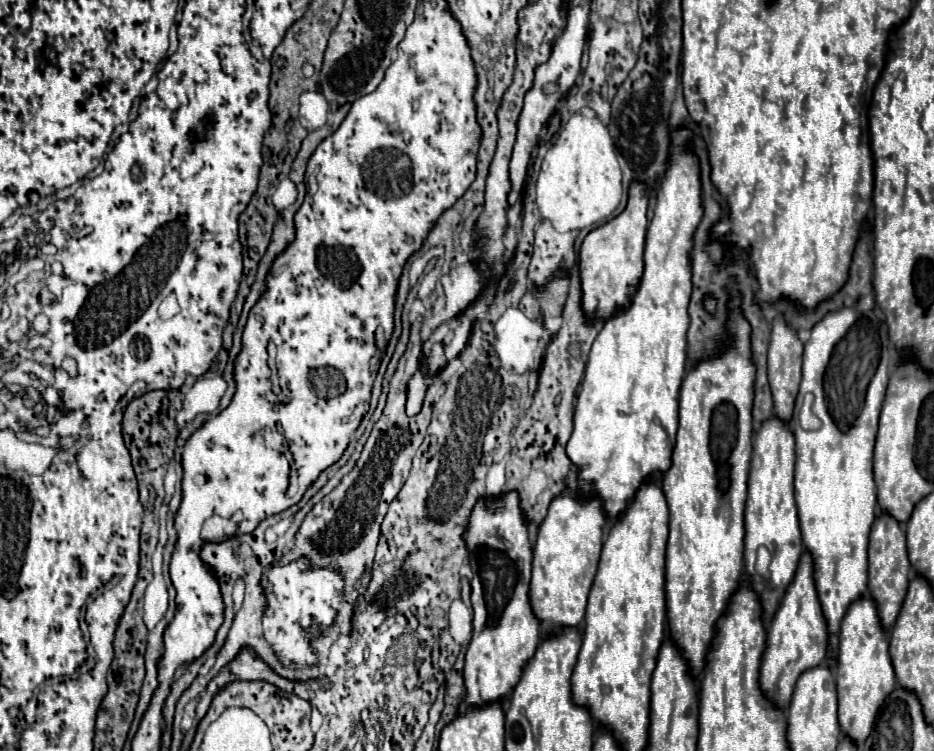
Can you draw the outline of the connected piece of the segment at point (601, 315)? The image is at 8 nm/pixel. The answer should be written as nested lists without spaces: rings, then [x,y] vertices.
[[[634,180],[630,184],[628,204],[622,210],[622,214],[618,214],[604,226],[594,228],[584,238],[580,248],[580,280],[582,280],[582,292],[584,292],[582,308],[590,320],[606,320],[608,316],[612,316],[612,308],[616,308],[616,304],[624,304],[624,300],[628,300],[628,288],[632,288],[632,284],[640,280],[640,272],[644,270],[644,236],[648,228],[648,204],[650,204],[648,186],[644,182]]]

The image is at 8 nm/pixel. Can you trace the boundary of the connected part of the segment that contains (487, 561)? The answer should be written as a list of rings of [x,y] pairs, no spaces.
[[[504,492],[492,500],[478,498],[462,540],[470,552],[470,566],[474,570],[470,580],[474,632],[466,652],[464,682],[468,704],[480,706],[504,700],[512,692],[512,684],[516,684],[516,676],[520,676],[520,664],[524,664],[524,660],[536,652],[536,644],[540,644],[540,620],[532,612],[528,594],[532,546],[518,492]]]

